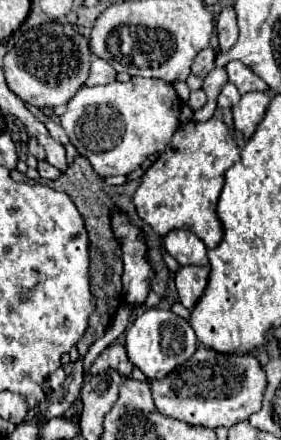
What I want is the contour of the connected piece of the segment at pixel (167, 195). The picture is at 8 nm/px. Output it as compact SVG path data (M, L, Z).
M213 117L205 123L189 121L189 123L179 125L171 143L159 155L159 159L147 169L147 173L143 175L143 183L139 185L139 189L133 195L133 205L137 209L137 215L147 225L151 225L151 229L161 237L165 237L171 229L189 229L205 243L207 249L213 249L223 239L223 227L215 213L217 199L219 199L223 183L225 183L225 171L231 165L235 165L237 161L239 161L239 147L223 121Z

